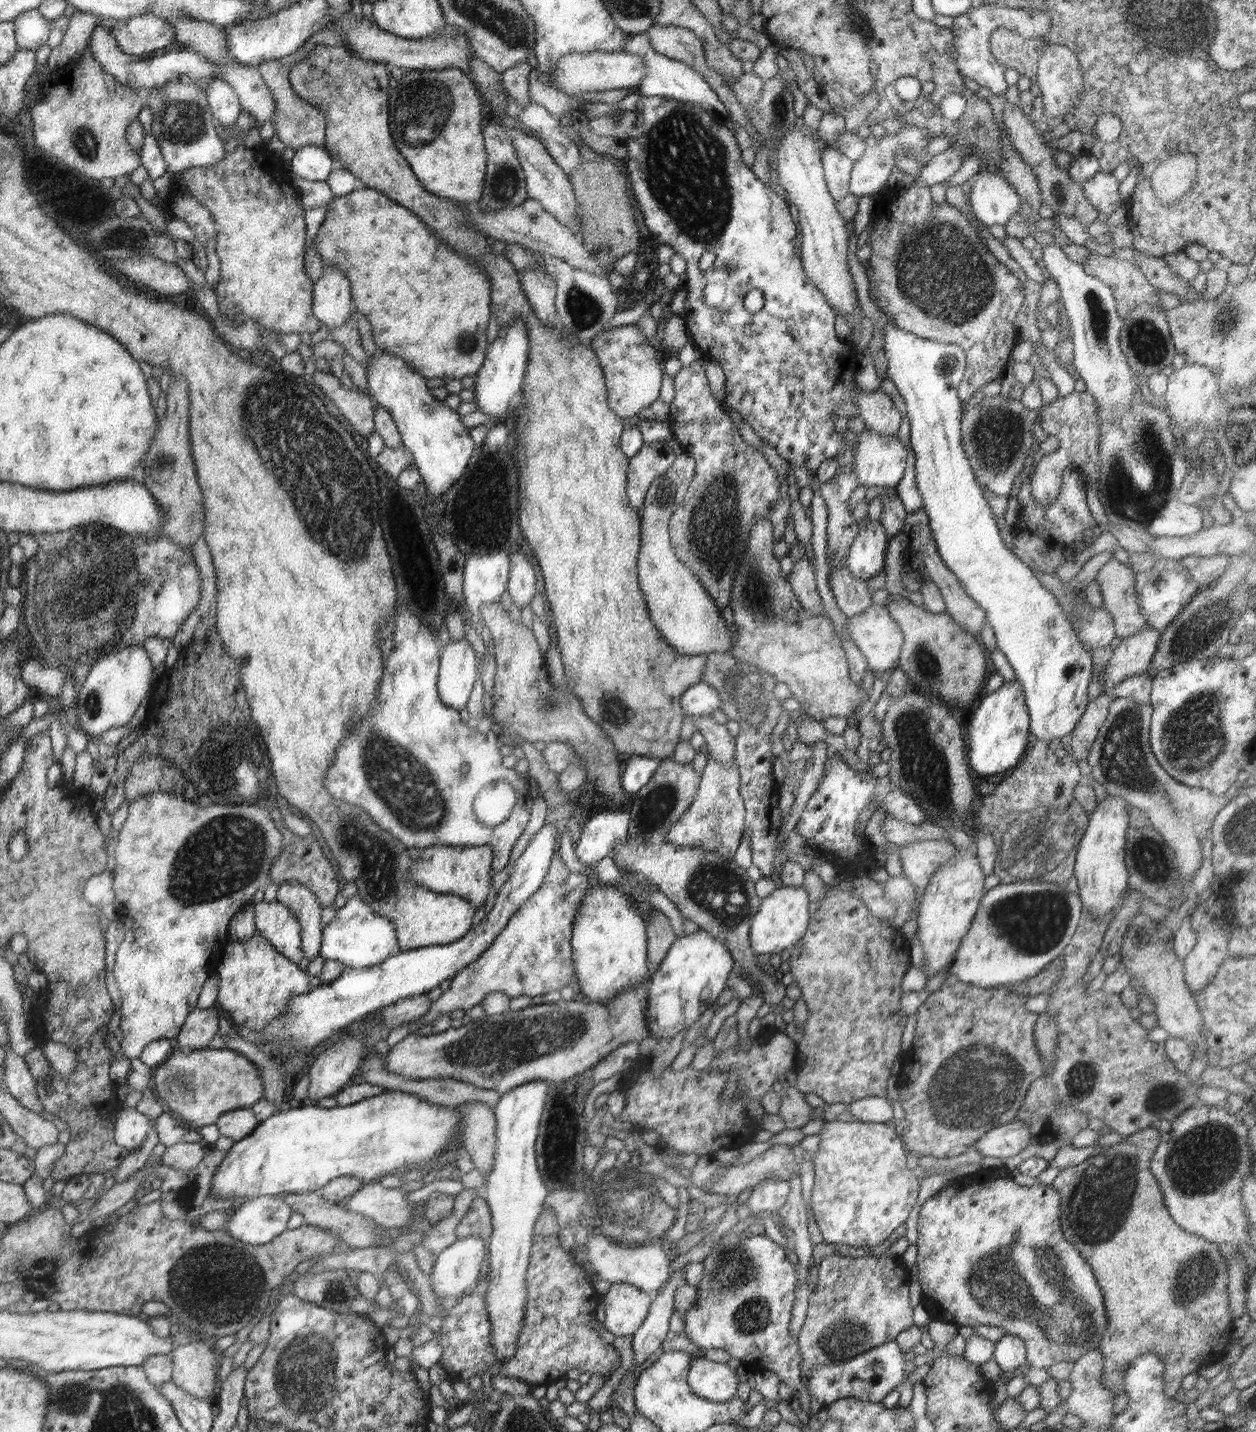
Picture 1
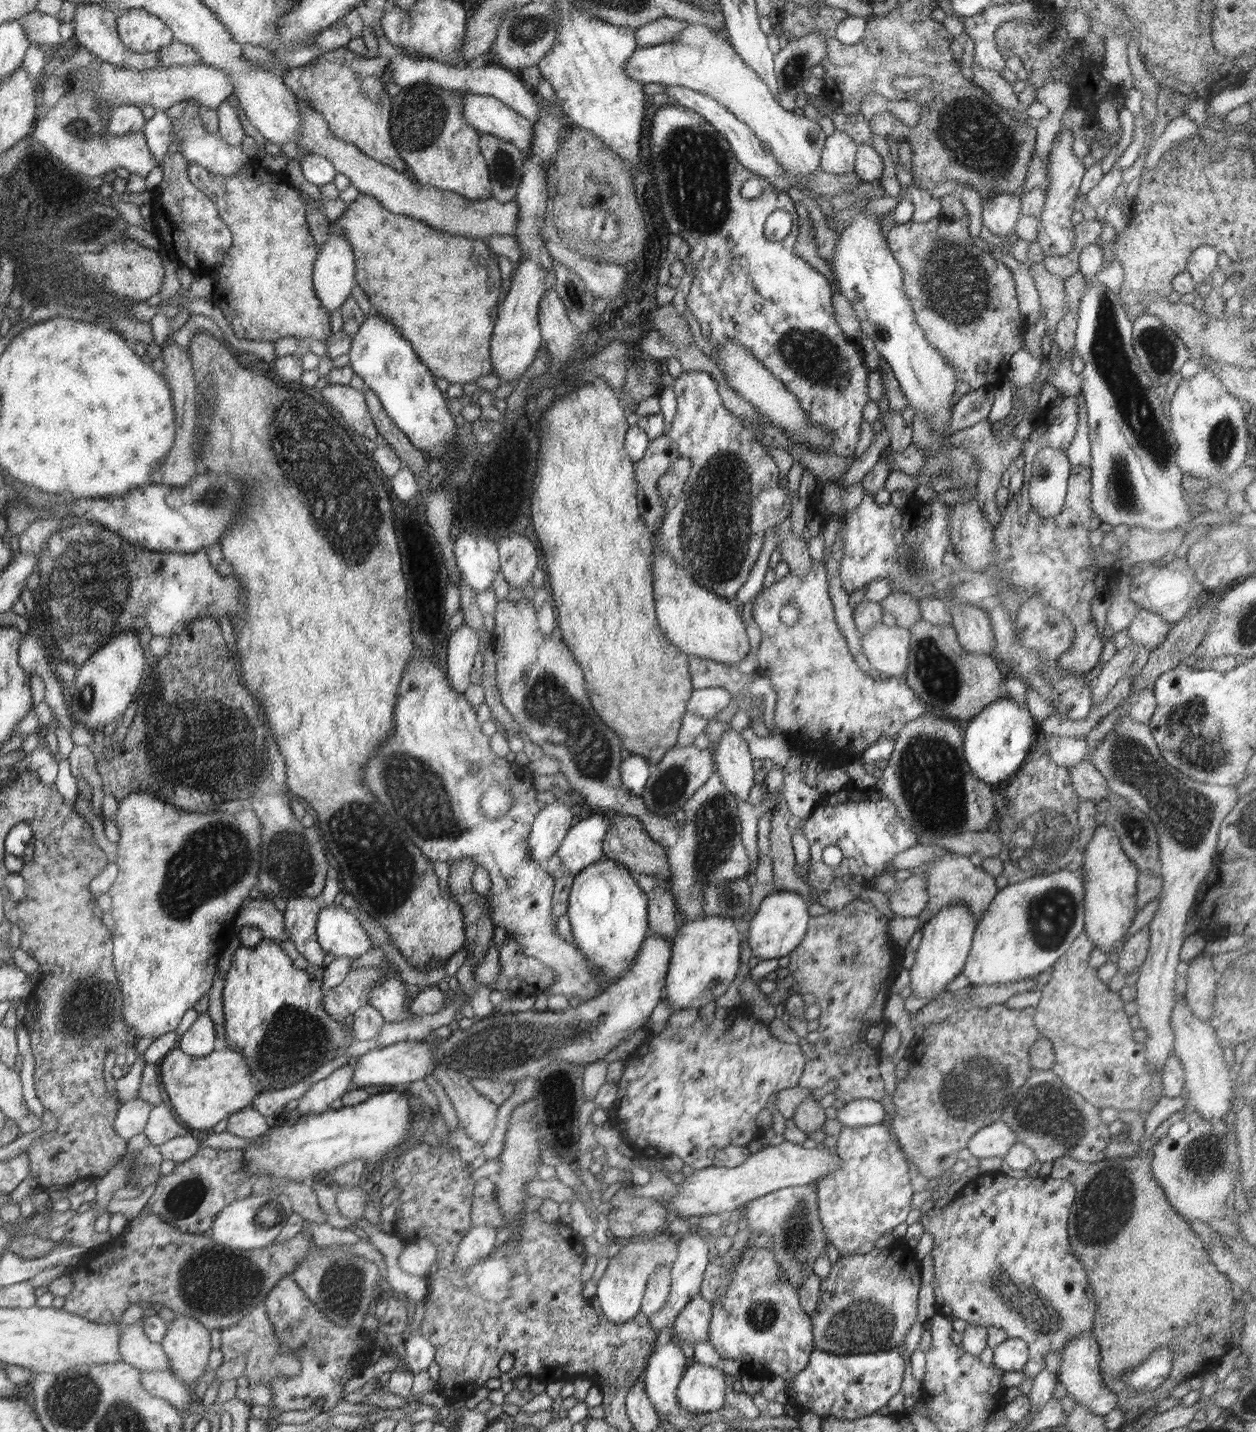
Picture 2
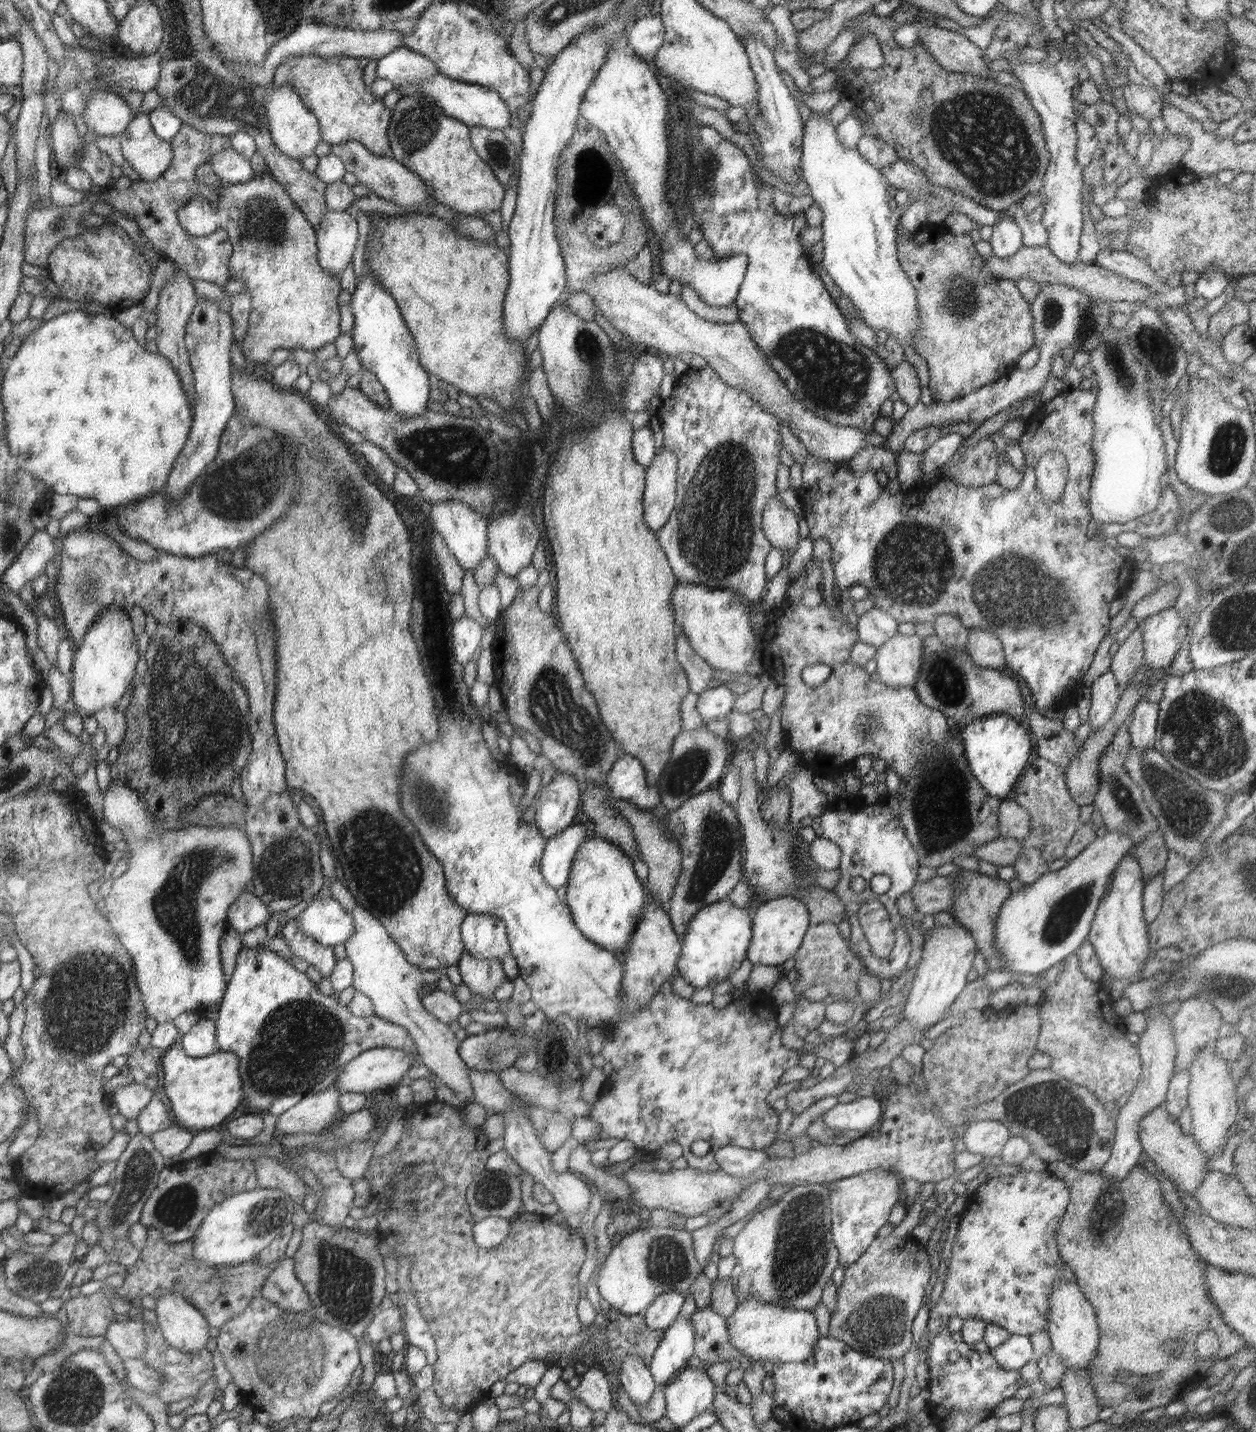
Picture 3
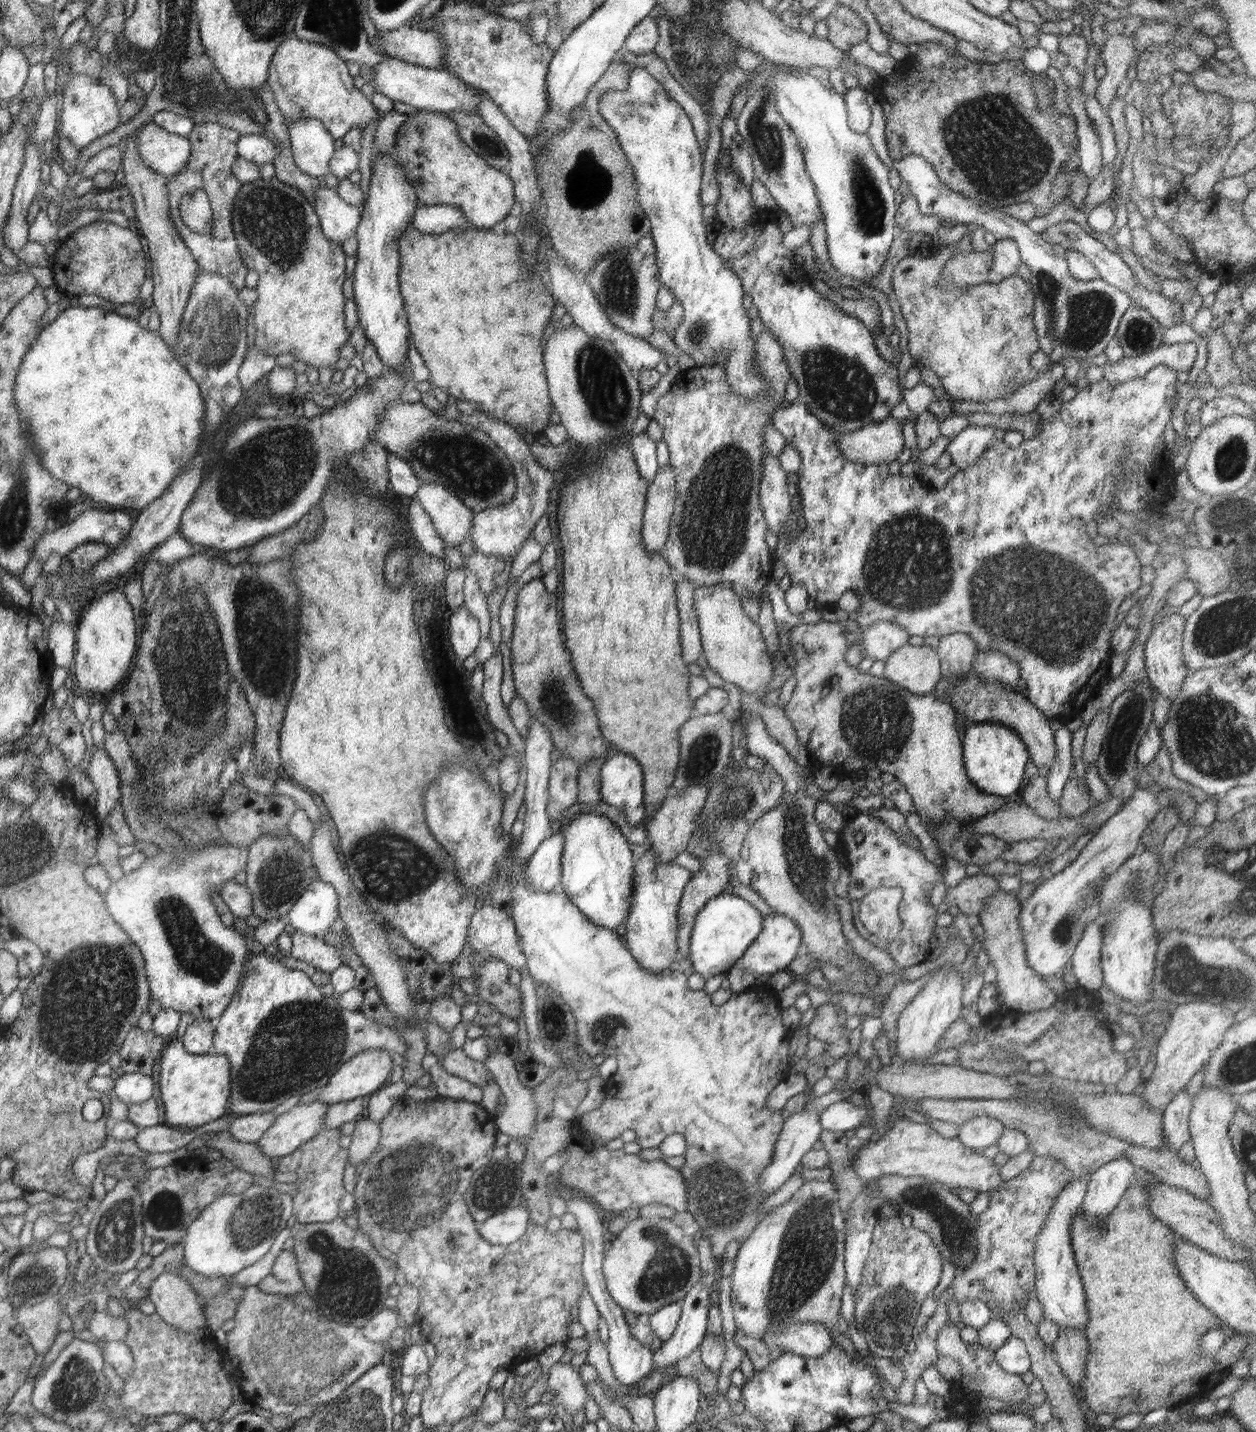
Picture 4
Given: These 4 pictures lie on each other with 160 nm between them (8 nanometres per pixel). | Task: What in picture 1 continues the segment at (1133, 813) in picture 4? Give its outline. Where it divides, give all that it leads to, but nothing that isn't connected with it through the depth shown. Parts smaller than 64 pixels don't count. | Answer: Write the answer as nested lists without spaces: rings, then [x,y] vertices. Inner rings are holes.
[[[1034,881],[1033,883],[1018,882],[1015,884],[998,884],[998,886],[992,888],[992,890],[988,890],[981,899],[978,910],[972,919],[972,924],[970,925],[968,932],[966,932],[966,934],[962,937],[962,942],[958,945],[958,950],[954,955],[954,960],[948,966],[947,974],[954,975],[962,982],[974,986],[980,986],[986,990],[999,986],[1013,986],[1023,980],[1029,979],[1031,976],[1036,976],[1039,972],[1042,972],[1042,970],[1046,968],[1047,964],[1050,964],[1051,960],[1062,956],[1061,952],[1068,946],[1068,943],[1071,941],[1071,938],[1077,929],[1082,909],[1083,904],[1079,896],[1074,893],[1067,892],[1066,886],[1064,885],[1038,881]]]

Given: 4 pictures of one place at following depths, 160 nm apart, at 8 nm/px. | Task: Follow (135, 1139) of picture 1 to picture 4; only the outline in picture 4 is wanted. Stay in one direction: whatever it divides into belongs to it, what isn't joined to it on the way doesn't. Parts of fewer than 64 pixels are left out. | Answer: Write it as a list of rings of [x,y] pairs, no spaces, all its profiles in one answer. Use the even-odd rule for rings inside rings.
[[[138,1072],[124,1073],[114,1080],[114,1093],[126,1105],[141,1104],[154,1096],[154,1080]]]

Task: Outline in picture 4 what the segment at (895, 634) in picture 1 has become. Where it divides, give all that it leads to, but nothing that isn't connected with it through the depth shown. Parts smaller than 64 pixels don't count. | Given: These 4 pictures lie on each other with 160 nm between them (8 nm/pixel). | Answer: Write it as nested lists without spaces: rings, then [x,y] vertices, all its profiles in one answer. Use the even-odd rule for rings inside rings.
[[[908,643],[888,656],[885,664],[882,678],[918,695],[934,693],[942,678],[937,650],[930,646]]]

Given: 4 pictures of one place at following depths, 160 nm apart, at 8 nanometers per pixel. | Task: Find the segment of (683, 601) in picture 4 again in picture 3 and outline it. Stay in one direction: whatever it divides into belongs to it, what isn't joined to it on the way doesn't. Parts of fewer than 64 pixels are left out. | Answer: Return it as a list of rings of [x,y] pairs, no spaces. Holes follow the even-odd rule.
[[[679,631],[676,640],[675,652],[678,663],[681,664],[684,673],[687,675],[690,691],[700,694],[707,690],[708,683],[714,679],[715,669],[696,654],[688,643],[688,637],[682,635],[682,631]]]

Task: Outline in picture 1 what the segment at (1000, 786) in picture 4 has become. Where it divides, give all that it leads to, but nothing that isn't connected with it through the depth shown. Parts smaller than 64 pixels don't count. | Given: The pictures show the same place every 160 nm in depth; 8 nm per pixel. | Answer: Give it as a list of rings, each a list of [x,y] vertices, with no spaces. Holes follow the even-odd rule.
[[[1004,682],[998,690],[980,697],[974,705],[968,732],[964,735],[969,766],[978,775],[998,774],[1019,764],[1030,742],[1029,714],[1022,686],[1016,682]]]

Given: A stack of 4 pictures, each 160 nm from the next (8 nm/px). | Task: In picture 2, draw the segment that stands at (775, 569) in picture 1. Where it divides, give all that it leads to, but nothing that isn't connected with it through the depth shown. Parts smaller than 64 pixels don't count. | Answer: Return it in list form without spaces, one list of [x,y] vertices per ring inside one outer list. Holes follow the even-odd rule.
[[[823,561],[813,562],[807,576],[797,576],[789,572],[785,580],[775,581],[768,588],[762,587],[751,602],[752,619],[756,621],[762,633],[760,649],[756,652],[758,671],[770,678],[778,695],[773,707],[773,729],[789,736],[796,745],[808,748],[819,742],[816,749],[824,750],[827,758],[836,761],[852,752],[864,752],[880,738],[890,738],[894,742],[905,722],[928,713],[926,703],[916,696],[916,692],[907,684],[905,676],[874,679],[858,668],[858,663],[848,651],[846,639],[834,621],[834,605],[828,594]],[[790,603],[797,605],[799,617],[795,624],[786,626],[781,622],[780,611]]]

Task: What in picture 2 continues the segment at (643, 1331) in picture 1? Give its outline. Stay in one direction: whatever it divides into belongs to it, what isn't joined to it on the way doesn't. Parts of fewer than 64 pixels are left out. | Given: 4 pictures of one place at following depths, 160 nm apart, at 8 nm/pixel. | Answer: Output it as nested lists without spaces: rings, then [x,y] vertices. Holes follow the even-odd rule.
[[[703,1230],[689,1231],[684,1236],[681,1236],[680,1246],[678,1246],[677,1257],[674,1264],[671,1266],[671,1287],[667,1296],[667,1303],[663,1309],[660,1309],[656,1314],[649,1318],[651,1327],[656,1332],[660,1332],[667,1325],[673,1324],[676,1317],[682,1312],[685,1304],[691,1301],[700,1292],[700,1287],[703,1281],[703,1274],[708,1263],[713,1259],[708,1256],[708,1242],[703,1237],[706,1237],[706,1232]]]

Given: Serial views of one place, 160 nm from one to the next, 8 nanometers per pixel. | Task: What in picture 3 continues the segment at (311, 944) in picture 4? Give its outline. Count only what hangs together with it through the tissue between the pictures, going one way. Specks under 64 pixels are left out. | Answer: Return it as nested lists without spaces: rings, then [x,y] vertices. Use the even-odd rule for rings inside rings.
[[[298,916],[295,919],[285,921],[282,925],[283,939],[298,958],[306,960],[310,967],[320,972],[327,979],[335,967],[336,958],[332,946],[323,945],[314,940],[309,933],[304,932],[299,924]]]

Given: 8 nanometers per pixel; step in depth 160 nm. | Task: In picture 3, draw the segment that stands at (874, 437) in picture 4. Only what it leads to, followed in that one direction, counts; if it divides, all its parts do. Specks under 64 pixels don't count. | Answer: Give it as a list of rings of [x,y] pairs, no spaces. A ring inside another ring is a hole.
[[[623,268],[594,277],[588,282],[585,292],[592,296],[600,314],[616,330],[630,337],[633,343],[644,344],[651,351],[665,357],[690,352],[704,358],[707,366],[728,387],[747,392],[764,411],[772,413],[780,423],[785,422],[810,454],[829,461],[847,461],[870,445],[863,441],[864,435],[869,431],[842,426],[806,410],[800,404],[801,400],[786,386],[785,380],[762,356],[744,323],[714,323],[702,319],[688,309],[680,295],[658,292],[654,284],[636,280],[632,275],[626,274]]]

